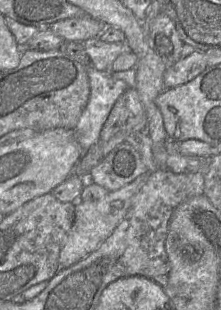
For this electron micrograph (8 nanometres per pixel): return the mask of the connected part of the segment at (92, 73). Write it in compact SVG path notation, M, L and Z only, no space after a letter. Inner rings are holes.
M93 66L86 67L86 70L90 96L74 128L75 137L83 153L99 141L110 111L118 98L129 88L124 81L114 79L110 71L99 71Z

